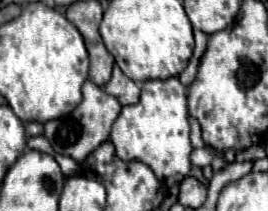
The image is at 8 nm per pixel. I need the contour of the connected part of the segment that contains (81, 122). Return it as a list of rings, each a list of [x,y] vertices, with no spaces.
[[[85,81],[85,85],[83,85],[83,101],[67,117],[47,121],[45,123],[45,137],[51,143],[51,147],[53,147],[55,153],[73,157],[75,161],[83,161],[101,143],[109,141],[111,125],[117,119],[119,111],[121,111],[121,105],[119,105],[119,101],[113,95],[105,93],[105,89],[99,87],[99,85],[95,85],[93,81]]]

